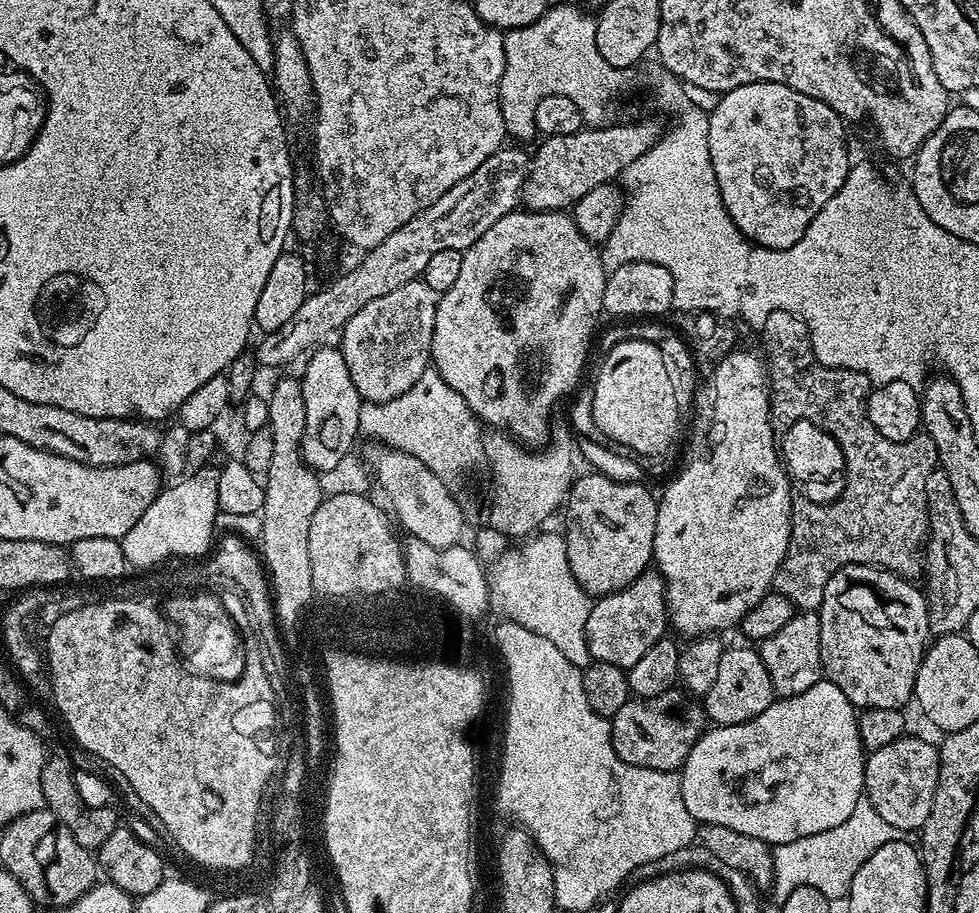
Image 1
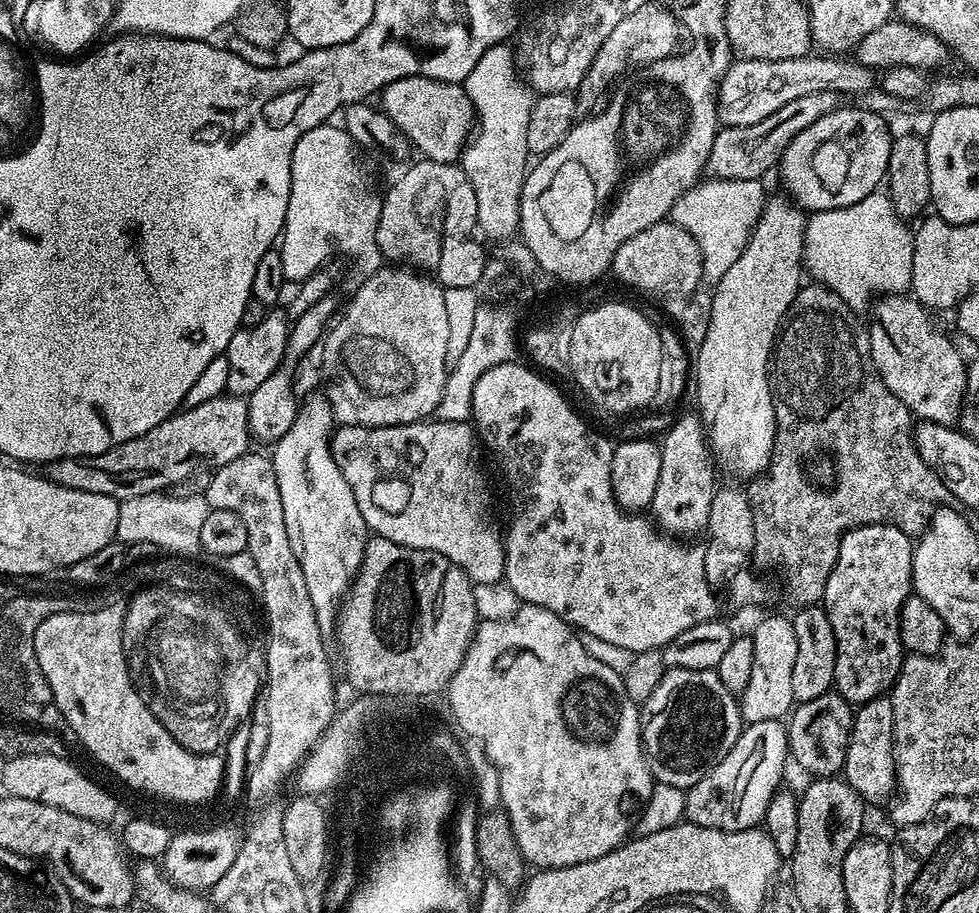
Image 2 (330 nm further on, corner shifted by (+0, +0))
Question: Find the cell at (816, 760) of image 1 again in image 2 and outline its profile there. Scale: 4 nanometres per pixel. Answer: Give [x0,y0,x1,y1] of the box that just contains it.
[684,720,790,832]

